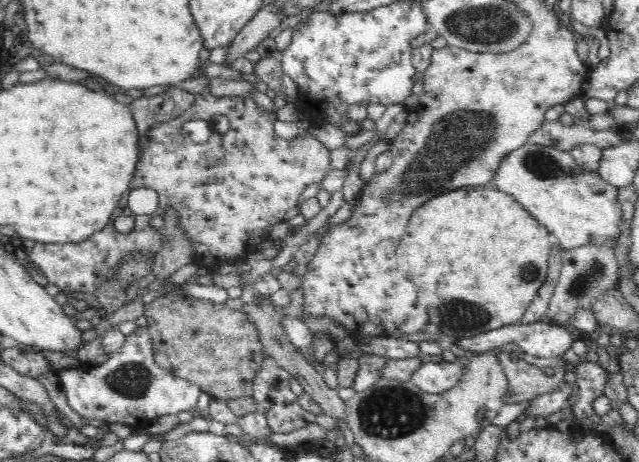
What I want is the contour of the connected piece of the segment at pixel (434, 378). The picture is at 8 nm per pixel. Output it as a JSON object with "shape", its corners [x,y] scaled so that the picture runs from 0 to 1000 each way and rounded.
{"shape":[[[665,781],[646,812],[643,812],[643,831],[649,840],[659,842],[665,851],[693,851],[706,842],[725,820],[726,790],[717,781],[709,786],[700,781]]]}

